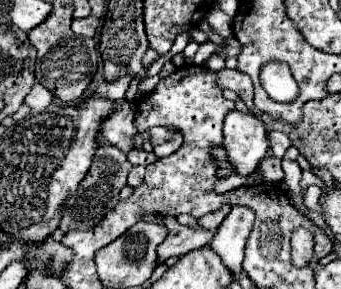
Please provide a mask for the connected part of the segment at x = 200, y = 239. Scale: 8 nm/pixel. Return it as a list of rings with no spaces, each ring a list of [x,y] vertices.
[[[164,218],[164,224],[168,228],[168,238],[158,246],[158,256],[160,262],[164,262],[170,256],[184,256],[190,250],[208,246],[210,240],[214,238],[216,230],[204,230],[200,226],[196,228],[188,228],[188,226],[180,226],[176,222],[176,218]]]

